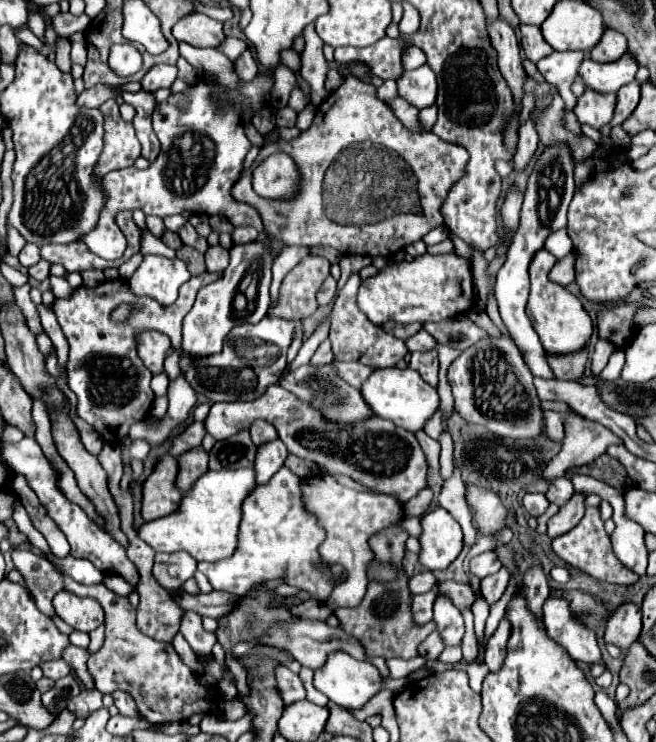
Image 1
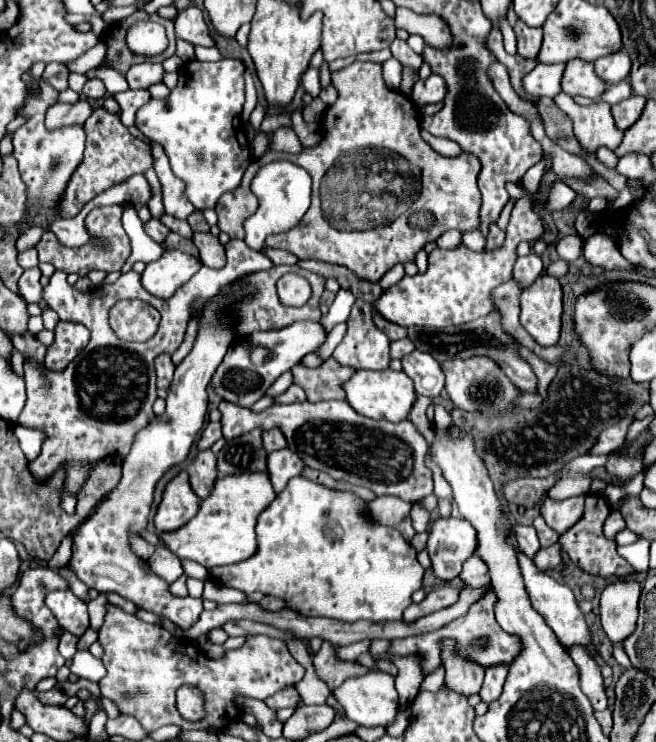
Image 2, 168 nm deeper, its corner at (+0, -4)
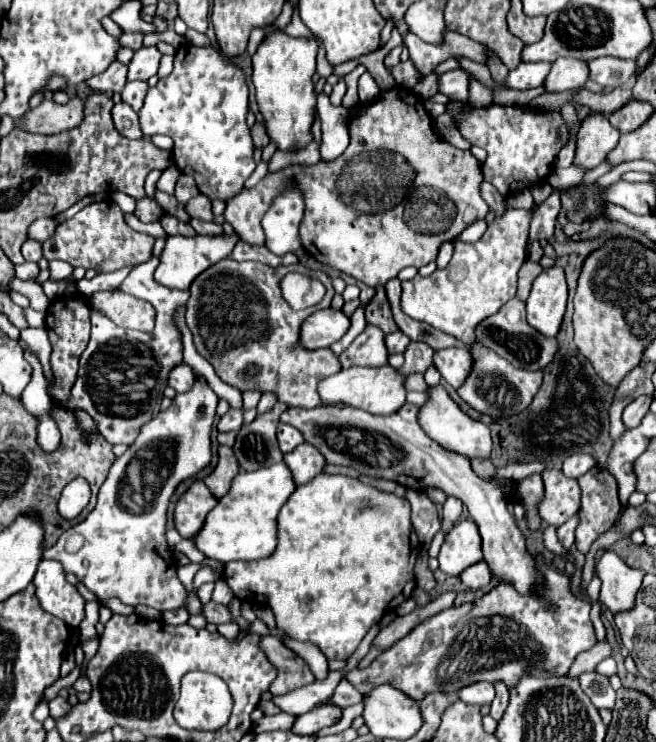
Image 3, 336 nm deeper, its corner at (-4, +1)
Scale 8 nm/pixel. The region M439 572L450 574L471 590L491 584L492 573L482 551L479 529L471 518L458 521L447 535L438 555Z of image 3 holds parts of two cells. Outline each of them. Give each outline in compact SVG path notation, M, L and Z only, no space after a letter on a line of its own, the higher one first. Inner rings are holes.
M471 518L458 521L447 535L438 555L439 572L458 578L463 570L484 561L479 529Z
M484 560L463 570L457 580L471 590L483 590L491 584L492 576L489 565Z

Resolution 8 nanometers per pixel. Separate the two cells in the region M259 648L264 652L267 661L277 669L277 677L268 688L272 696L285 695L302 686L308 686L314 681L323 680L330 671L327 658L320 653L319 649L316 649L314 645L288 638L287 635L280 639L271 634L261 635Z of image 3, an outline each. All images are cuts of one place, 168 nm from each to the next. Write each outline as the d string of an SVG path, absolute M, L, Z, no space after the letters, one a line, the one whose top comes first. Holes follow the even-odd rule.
M261 635L259 648L264 652L267 661L277 669L277 677L268 688L272 696L288 694L315 681L307 662L287 648L277 636Z
M287 635L284 638L280 638L280 640L287 648L293 650L295 654L301 656L307 662L311 673L315 676L315 681L320 681L327 677L330 671L328 670L327 658L314 645L288 638Z

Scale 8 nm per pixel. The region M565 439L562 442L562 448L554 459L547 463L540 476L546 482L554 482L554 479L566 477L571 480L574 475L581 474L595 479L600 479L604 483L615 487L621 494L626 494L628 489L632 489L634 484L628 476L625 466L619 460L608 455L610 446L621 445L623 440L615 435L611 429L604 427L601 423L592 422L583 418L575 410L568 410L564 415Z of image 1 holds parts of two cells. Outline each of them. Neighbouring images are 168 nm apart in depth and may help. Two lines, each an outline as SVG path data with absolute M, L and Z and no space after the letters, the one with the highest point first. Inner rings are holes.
M569 409L563 417L565 439L563 439L562 448L560 448L559 454L555 455L554 459L547 463L547 467L544 467L543 471L540 472L540 476L546 482L554 482L554 479L563 478L575 467L586 466L595 462L595 459L598 459L600 455L604 455L610 449L610 446L623 444L623 440L615 435L611 429L604 427L601 423L583 418L575 410Z
M607 452L604 455L600 455L598 459L595 459L595 462L589 463L589 465L575 467L564 477L571 480L577 474L600 479L600 481L611 485L611 487L615 487L621 494L626 494L628 489L634 487L625 466L619 460L609 456Z

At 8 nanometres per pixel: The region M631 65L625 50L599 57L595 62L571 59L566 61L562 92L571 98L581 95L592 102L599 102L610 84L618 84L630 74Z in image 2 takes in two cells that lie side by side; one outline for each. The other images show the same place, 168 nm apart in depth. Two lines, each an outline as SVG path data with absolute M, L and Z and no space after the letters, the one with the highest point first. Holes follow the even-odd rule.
M625 50L599 57L594 62L594 70L599 77L610 84L618 84L627 74L630 74L631 61Z
M581 59L566 61L562 92L571 98L581 95L588 97L592 102L599 102L609 86L610 83L595 73L594 62L584 62Z

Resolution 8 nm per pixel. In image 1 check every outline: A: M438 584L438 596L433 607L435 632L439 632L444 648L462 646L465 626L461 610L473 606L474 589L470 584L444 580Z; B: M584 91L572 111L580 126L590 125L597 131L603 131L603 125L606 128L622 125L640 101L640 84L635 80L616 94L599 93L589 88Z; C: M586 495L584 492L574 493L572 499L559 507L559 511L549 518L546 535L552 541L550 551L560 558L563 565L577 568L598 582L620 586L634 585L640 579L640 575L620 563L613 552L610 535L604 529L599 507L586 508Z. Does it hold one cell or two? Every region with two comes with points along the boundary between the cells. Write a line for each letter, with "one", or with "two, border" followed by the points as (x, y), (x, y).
A: two, border (438, 596), (446, 596), (460, 610)
B: two, border (616, 94), (613, 116), (608, 124), (609, 126)
C: two, border (586, 508), (582, 517), (569, 530), (555, 536), (551, 540)

